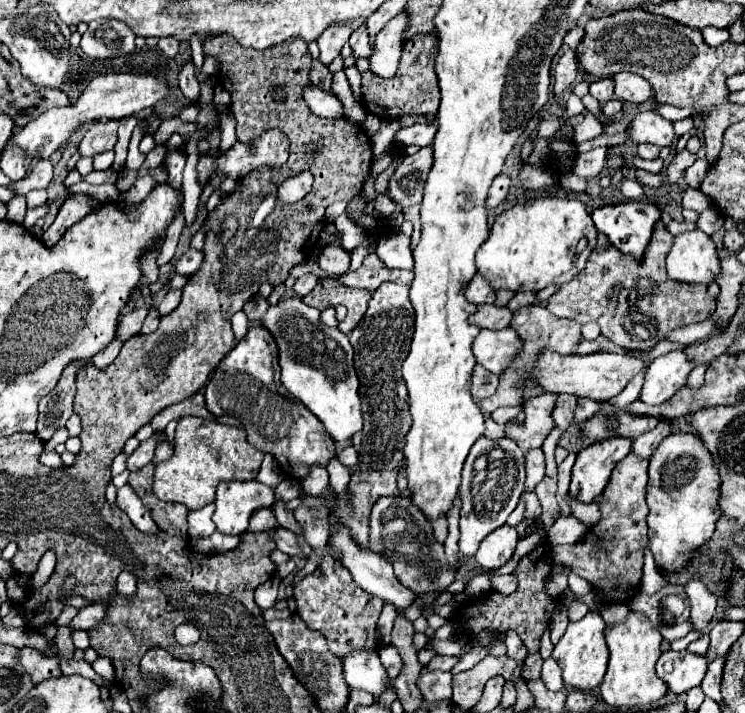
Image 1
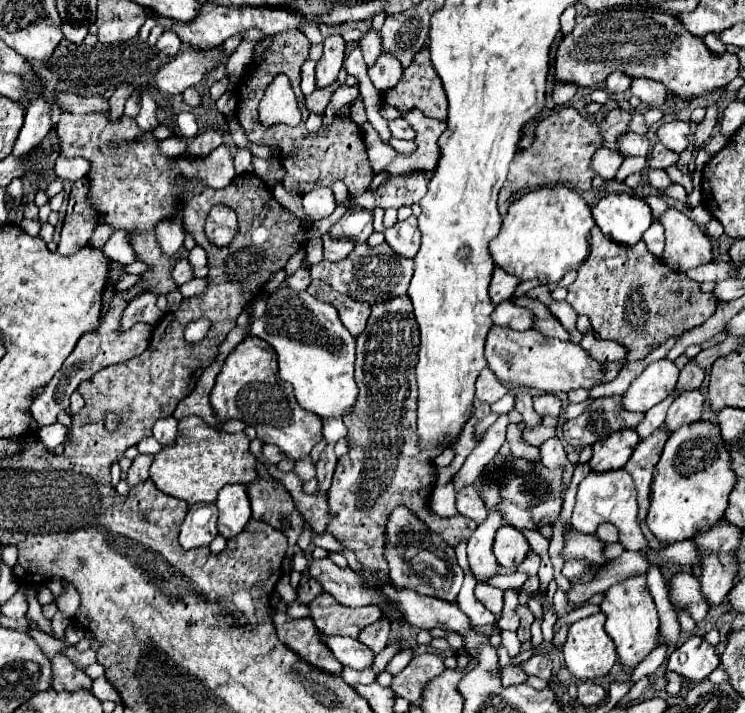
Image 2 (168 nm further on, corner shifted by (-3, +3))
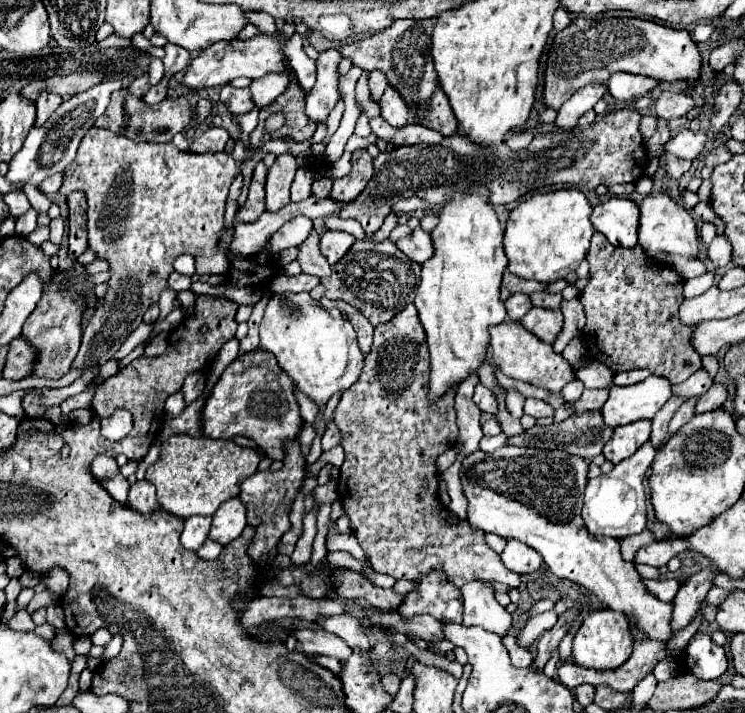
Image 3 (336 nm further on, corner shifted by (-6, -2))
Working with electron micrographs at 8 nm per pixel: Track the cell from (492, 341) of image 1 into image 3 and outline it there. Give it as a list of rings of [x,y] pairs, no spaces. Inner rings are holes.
[[[503,321],[491,327],[489,335],[491,335],[489,347],[491,347],[493,361],[507,377],[549,389],[551,393],[559,393],[571,379],[575,379],[573,367],[561,355],[557,355],[549,343],[543,343],[537,335],[527,331],[521,323]]]

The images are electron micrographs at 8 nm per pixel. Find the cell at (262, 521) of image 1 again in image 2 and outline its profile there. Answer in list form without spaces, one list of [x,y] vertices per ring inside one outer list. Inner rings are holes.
[[[258,478],[250,484],[248,496],[252,504],[252,518],[262,520],[276,530],[282,530],[288,536],[290,544],[298,542],[304,530],[304,518],[294,508],[290,494],[282,486]]]

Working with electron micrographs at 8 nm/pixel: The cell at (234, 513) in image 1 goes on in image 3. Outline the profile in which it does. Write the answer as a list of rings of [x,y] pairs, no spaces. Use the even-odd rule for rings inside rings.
[[[239,497],[221,503],[219,509],[213,515],[209,539],[217,541],[221,545],[227,545],[233,539],[237,539],[243,533],[245,525],[247,525],[245,513],[247,511],[245,511],[245,507],[243,507],[243,503],[241,503]]]

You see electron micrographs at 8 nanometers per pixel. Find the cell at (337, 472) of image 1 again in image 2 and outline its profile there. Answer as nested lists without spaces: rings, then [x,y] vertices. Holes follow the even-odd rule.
[[[326,418],[324,420],[324,440],[326,440],[326,444],[336,444],[342,438],[346,438],[344,422],[340,418]]]

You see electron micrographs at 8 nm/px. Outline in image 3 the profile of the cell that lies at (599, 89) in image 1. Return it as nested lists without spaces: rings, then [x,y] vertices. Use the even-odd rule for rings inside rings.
[[[615,73],[609,79],[609,93],[617,101],[631,101],[639,99],[641,95],[653,91],[659,85],[657,79],[643,77],[643,75],[631,75],[631,73]]]

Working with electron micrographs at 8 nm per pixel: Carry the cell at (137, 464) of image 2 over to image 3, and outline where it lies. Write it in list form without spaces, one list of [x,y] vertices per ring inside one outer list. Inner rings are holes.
[[[135,481],[129,491],[129,507],[139,511],[141,515],[151,515],[155,509],[159,509],[157,497],[155,497],[155,487],[147,481]]]

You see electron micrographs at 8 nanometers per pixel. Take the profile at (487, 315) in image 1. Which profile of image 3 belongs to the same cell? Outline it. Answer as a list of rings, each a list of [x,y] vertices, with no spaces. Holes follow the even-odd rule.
[[[533,307],[523,317],[523,327],[529,329],[531,333],[535,333],[541,341],[553,343],[563,329],[563,313],[561,313],[561,309]]]

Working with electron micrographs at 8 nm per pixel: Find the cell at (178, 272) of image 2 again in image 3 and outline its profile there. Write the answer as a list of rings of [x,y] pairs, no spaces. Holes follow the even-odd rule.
[[[173,271],[173,273],[169,275],[169,281],[167,281],[167,283],[169,283],[169,287],[175,289],[175,291],[185,291],[185,289],[189,289],[189,285],[191,285],[191,277]]]

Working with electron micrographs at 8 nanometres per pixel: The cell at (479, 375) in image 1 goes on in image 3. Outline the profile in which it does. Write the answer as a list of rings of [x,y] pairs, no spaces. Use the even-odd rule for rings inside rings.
[[[477,385],[475,387],[475,395],[473,395],[473,401],[477,403],[477,407],[483,411],[483,413],[495,413],[495,407],[497,407],[497,403],[495,403],[495,397],[491,395],[491,391],[485,387],[485,385]]]

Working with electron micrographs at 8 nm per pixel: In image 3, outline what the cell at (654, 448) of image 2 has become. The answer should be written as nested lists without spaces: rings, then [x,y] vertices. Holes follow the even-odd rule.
[[[691,397],[691,399],[687,399],[687,403],[683,403],[683,405],[679,407],[679,411],[675,413],[675,417],[673,417],[671,423],[669,423],[669,435],[675,435],[677,429],[695,415],[695,405],[697,405],[697,401],[699,401],[699,397]]]

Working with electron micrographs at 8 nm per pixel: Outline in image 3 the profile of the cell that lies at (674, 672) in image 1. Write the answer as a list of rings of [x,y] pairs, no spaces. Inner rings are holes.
[[[697,633],[685,649],[687,667],[691,667],[697,679],[717,679],[727,671],[725,649],[715,645],[709,635]]]

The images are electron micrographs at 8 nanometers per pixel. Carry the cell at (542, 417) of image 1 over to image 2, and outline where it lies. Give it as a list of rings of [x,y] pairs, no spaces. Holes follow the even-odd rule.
[[[508,392],[508,394],[502,396],[498,402],[494,402],[494,404],[490,406],[490,410],[492,410],[492,412],[510,412],[510,410],[514,408],[514,404],[516,404],[516,396],[514,396],[512,392]]]

